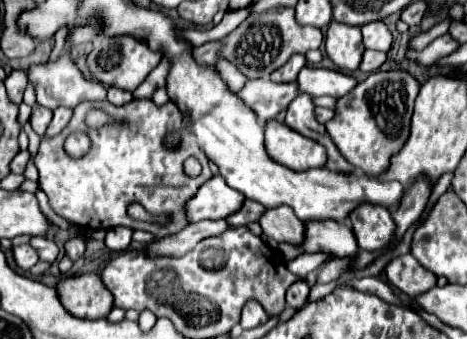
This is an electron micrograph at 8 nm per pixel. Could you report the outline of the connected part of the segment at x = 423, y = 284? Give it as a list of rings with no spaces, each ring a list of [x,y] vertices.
[[[411,255],[393,259],[385,267],[385,273],[389,283],[399,291],[407,293],[411,299],[419,297],[419,293],[425,293],[427,289],[433,289],[437,285],[437,277],[433,273],[427,273],[427,269],[423,269],[419,261],[415,261],[415,257]]]

